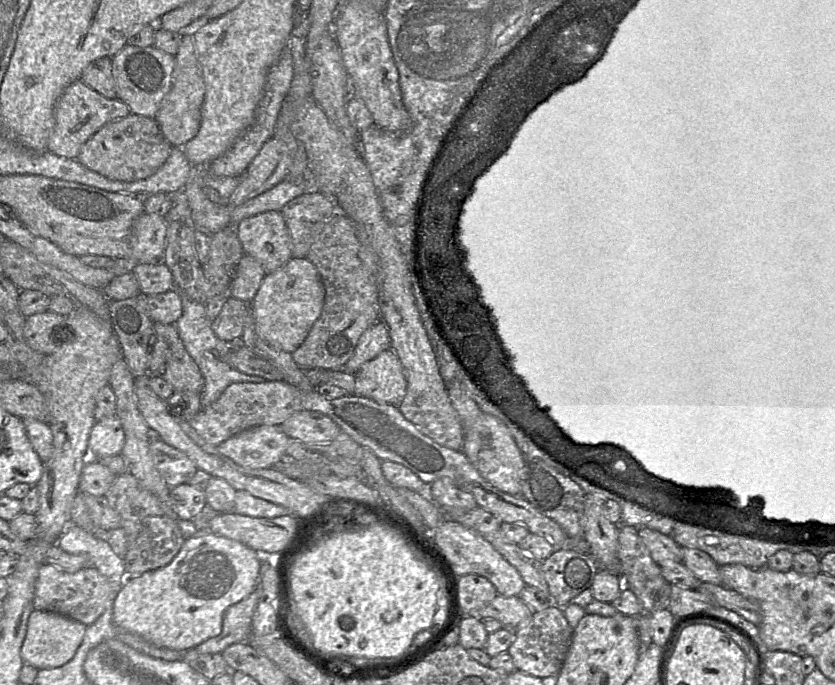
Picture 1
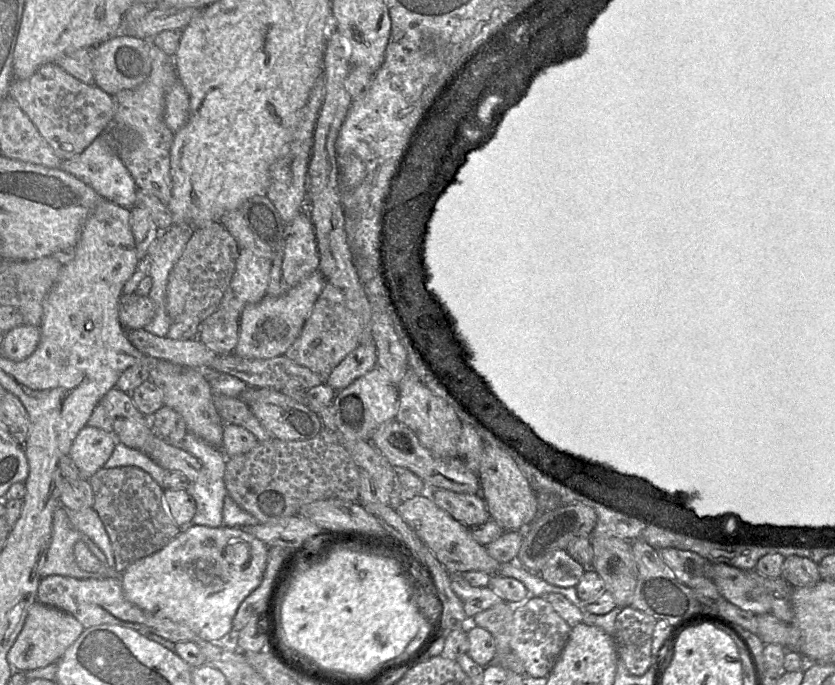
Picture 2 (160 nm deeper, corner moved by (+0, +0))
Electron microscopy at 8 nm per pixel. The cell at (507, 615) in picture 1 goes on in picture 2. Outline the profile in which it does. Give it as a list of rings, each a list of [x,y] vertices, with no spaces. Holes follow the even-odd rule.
[[[450,573],[450,581],[468,617],[473,618],[477,613],[503,601],[489,586],[485,588],[471,586],[463,573]]]

